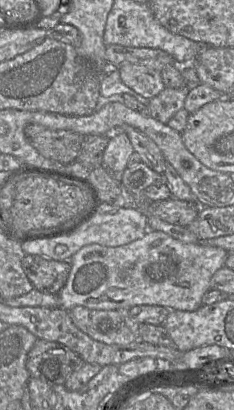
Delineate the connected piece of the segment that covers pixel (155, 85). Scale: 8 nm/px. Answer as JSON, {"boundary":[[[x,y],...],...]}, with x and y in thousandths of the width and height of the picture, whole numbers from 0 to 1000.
{"boundary":[[[534,154],[504,163],[521,200],[615,239],[650,241],[705,207],[684,176],[607,159]]]}

